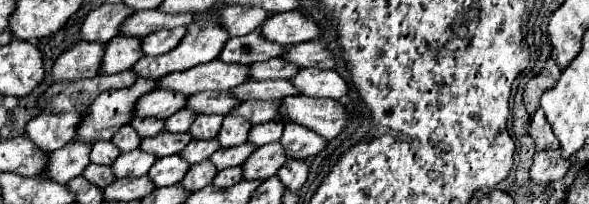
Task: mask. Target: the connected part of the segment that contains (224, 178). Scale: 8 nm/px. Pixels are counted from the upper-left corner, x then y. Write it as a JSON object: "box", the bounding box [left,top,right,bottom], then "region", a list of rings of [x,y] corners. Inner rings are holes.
{"box":[214,167,244,187],"region":[[[230,167],[230,169],[222,169],[216,177],[214,177],[214,185],[216,187],[232,187],[236,183],[240,183],[244,177],[242,177],[242,167]]]}

